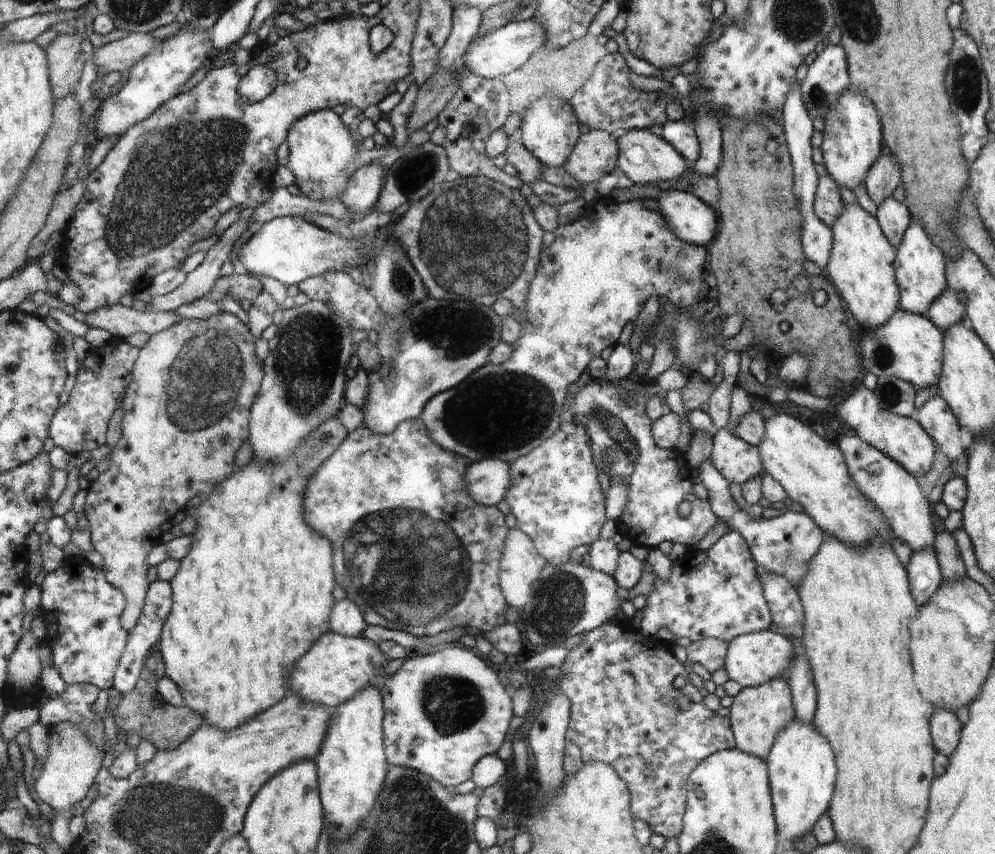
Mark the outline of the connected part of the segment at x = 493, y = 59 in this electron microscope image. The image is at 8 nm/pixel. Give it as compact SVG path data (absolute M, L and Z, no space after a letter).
M530 18L522 21L512 21L497 28L494 32L488 32L484 36L476 36L462 53L463 60L472 74L493 79L511 73L524 67L534 54L542 51L546 46L546 30L536 20Z

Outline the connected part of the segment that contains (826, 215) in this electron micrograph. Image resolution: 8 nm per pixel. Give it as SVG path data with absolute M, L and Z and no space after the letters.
M820 176L814 201L816 216L826 225L834 226L838 216L844 210L844 202L840 197L838 185L828 176Z

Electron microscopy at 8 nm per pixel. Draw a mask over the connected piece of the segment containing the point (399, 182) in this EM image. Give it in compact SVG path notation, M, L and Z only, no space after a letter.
M428 140L420 147L417 147L416 152L410 156L400 157L393 162L391 166L385 172L385 183L378 196L378 200L370 206L366 212L362 214L354 214L355 220L360 220L364 216L372 214L374 210L379 212L388 212L392 214L398 206L406 204L406 202L419 201L422 197L426 196L441 182L444 182L444 178L450 170L448 158L446 156L446 150L442 145L436 145Z

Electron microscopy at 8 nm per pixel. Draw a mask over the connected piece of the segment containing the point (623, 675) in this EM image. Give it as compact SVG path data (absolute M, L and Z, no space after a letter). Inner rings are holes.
M610 620L601 627L580 635L581 642L568 652L562 676L557 687L568 696L572 716L565 736L581 750L583 762L603 762L612 766L632 794L632 815L643 820L653 833L664 838L678 838L684 830L687 784L690 772L714 752L730 750L736 746L732 721L712 714L704 704L698 688L692 684L678 650L657 635L644 636L631 627L627 620L621 623ZM674 678L682 678L686 684L681 690L674 688ZM686 696L691 700L686 710L678 710L676 700Z

